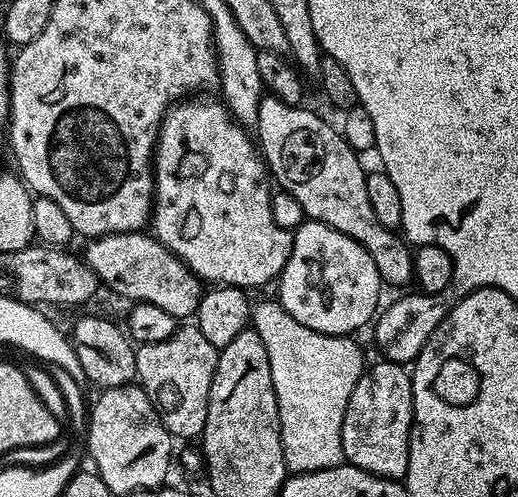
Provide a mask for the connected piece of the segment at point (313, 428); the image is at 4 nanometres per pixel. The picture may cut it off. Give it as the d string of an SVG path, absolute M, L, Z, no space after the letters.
M273 300L268 306L261 302L252 307L251 326L261 331L263 348L267 348L267 360L271 364L271 380L275 384L275 396L279 404L279 424L281 425L283 456L286 468L293 474L306 474L316 470L335 468L345 462L343 452L343 416L347 412L347 400L355 384L359 384L361 375L367 369L365 354L349 336L340 334L320 334L295 320L281 309L280 301Z

